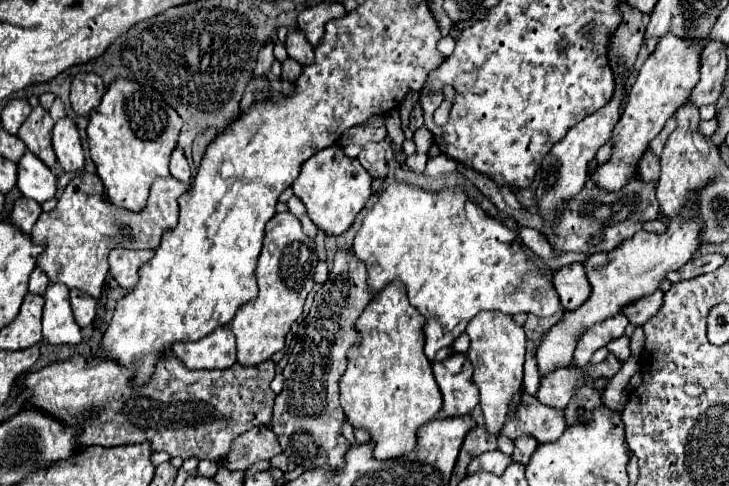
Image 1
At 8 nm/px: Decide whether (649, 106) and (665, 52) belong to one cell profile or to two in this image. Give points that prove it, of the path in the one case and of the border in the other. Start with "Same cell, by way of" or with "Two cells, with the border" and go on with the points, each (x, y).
Same cell, by way of (653, 79)

